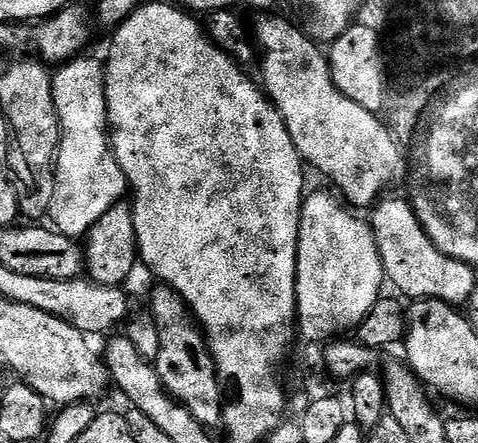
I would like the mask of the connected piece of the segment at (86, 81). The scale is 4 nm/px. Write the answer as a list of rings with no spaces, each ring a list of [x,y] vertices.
[[[81,54],[55,69],[52,77],[54,106],[60,116],[60,150],[56,153],[56,181],[54,198],[50,198],[47,219],[55,231],[73,238],[87,237],[88,231],[116,204],[125,199],[129,191],[128,179],[122,174],[116,156],[112,152],[112,142],[108,130],[108,107],[106,106],[105,65],[91,60],[88,54]]]

